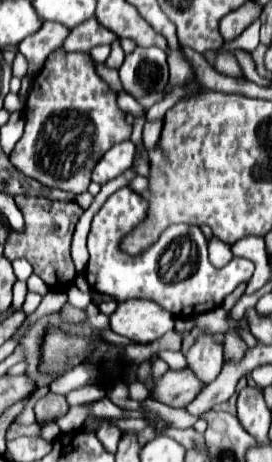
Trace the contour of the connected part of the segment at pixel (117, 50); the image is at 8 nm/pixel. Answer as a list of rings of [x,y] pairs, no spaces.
[[[115,40],[115,42],[111,44],[111,54],[109,54],[109,60],[107,60],[105,64],[107,64],[109,68],[120,68],[123,60],[125,60],[125,52],[123,52],[123,48],[121,48],[121,42]]]

